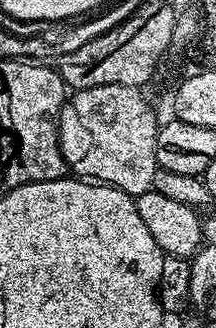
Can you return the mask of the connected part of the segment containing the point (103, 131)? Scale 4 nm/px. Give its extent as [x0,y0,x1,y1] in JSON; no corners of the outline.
[58,85,160,199]

